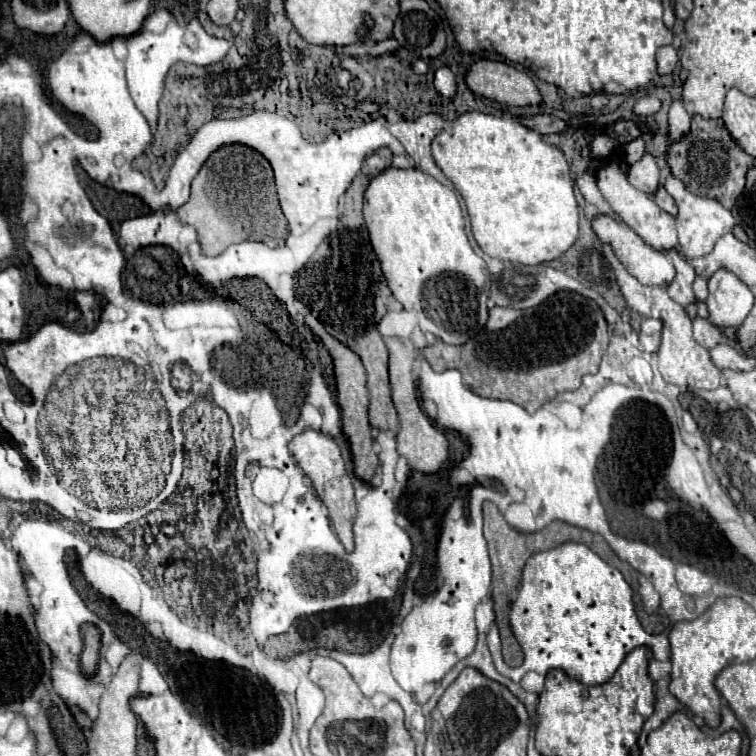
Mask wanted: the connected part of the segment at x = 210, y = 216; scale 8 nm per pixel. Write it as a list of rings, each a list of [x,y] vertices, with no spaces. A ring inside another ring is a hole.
[[[230,144],[216,150],[192,182],[190,200],[178,208],[178,218],[198,232],[204,256],[218,256],[230,244],[244,240],[266,242],[276,248],[288,238],[288,222],[276,198],[270,162],[254,148]]]

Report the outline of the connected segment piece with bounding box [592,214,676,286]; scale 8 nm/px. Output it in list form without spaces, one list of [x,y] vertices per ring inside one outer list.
[[[598,214],[594,220],[592,220],[592,228],[594,228],[594,234],[598,236],[598,240],[606,242],[612,246],[616,258],[624,264],[624,268],[634,276],[638,278],[642,284],[646,286],[666,286],[668,282],[672,282],[672,278],[676,276],[674,272],[674,264],[670,262],[670,258],[664,254],[664,252],[658,252],[654,250],[652,246],[648,246],[630,226],[626,226],[624,222],[618,222],[614,220],[612,216],[608,214]]]

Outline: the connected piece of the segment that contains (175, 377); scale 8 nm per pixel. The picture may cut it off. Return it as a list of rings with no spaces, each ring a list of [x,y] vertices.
[[[176,362],[172,366],[172,386],[176,390],[190,390],[192,378],[190,378],[190,366],[186,362]]]

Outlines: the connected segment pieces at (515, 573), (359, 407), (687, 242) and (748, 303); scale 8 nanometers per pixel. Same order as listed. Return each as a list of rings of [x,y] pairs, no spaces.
[[[484,502],[484,538],[488,540],[488,534],[492,534],[492,542],[496,546],[496,556],[498,556],[498,564],[494,566],[492,570],[492,600],[494,600],[494,610],[496,610],[496,624],[498,624],[498,630],[500,630],[500,636],[502,636],[502,654],[504,654],[504,660],[508,666],[520,666],[522,660],[524,660],[524,654],[522,654],[522,648],[520,644],[516,642],[514,634],[512,634],[512,628],[510,628],[510,622],[508,622],[508,612],[510,612],[510,592],[514,592],[522,580],[522,566],[526,562],[526,558],[536,552],[538,548],[542,548],[542,536],[540,534],[534,534],[534,536],[528,536],[526,534],[520,534],[518,530],[510,528],[508,522],[502,518],[500,510],[492,504],[492,502]]]
[[[316,320],[308,322],[310,330],[322,340],[324,348],[330,352],[334,360],[334,374],[336,374],[336,402],[340,406],[342,414],[342,432],[346,434],[352,450],[352,460],[354,460],[354,472],[360,480],[370,482],[374,476],[374,470],[378,468],[378,456],[372,448],[372,428],[368,424],[368,392],[366,392],[366,370],[362,366],[362,360],[358,354],[354,354],[350,348],[340,344],[336,338],[332,338],[324,328],[314,328]]]
[[[668,176],[664,182],[668,194],[674,198],[676,206],[678,206],[678,214],[676,214],[676,228],[678,228],[678,241],[680,252],[686,258],[698,258],[698,256],[706,256],[718,238],[722,238],[724,234],[728,234],[734,228],[734,216],[730,214],[730,210],[726,210],[720,202],[708,200],[708,198],[700,198],[694,196],[686,190],[686,186],[682,182],[678,182],[678,178]]]
[[[716,272],[708,280],[708,320],[718,328],[738,328],[754,306],[750,288],[734,274]]]

